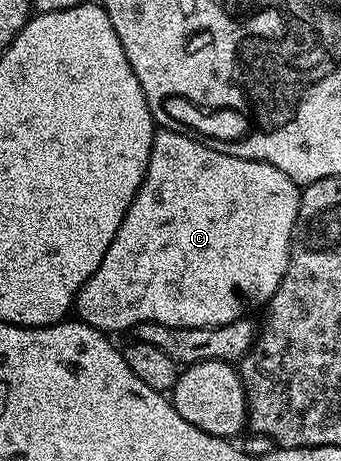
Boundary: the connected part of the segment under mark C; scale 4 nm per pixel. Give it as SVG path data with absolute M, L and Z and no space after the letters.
M176 128L157 129L156 135L152 138L150 160L142 184L106 252L106 256L102 256L102 264L98 264L94 276L90 276L90 280L86 280L86 284L77 294L74 303L75 317L88 326L105 332L128 329L131 331L141 322L157 322L163 326L173 326L174 328L221 326L245 317L249 312L252 312L248 310L267 304L278 291L279 285L282 284L284 273L287 270L288 258L291 256L296 220L300 216L300 192L301 187L292 182L290 176L286 176L286 172L278 172L278 168L274 168L270 164L251 162L245 158L223 154L214 148L206 148L203 140L197 140L191 133L181 132Z

